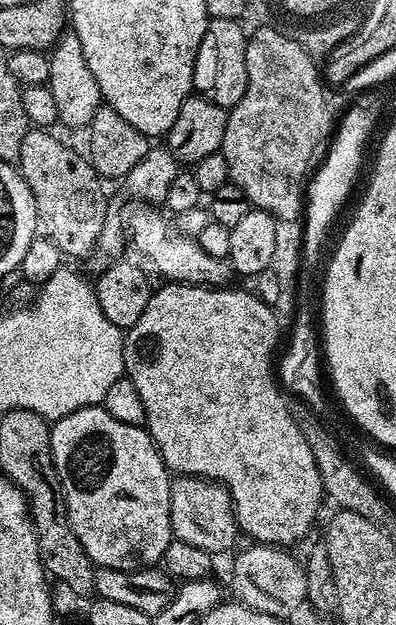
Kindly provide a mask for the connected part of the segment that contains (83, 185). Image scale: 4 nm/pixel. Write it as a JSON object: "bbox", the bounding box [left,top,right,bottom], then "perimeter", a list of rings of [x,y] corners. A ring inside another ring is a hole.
{"bbox":[18,127,108,258],"perimeter":[[[34,127],[29,128],[24,135],[23,144],[20,145],[18,167],[29,191],[33,193],[39,222],[61,254],[87,258],[97,246],[100,229],[108,214],[106,195],[102,187],[104,183],[98,171],[91,166],[83,154],[78,155],[52,134],[42,129],[34,129]]]}

